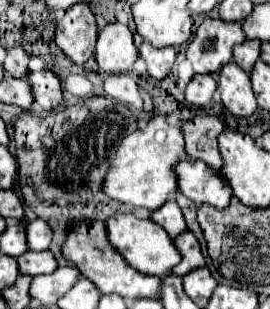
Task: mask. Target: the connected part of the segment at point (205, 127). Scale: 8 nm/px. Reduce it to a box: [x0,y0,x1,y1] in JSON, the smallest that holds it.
[184,116,224,170]

